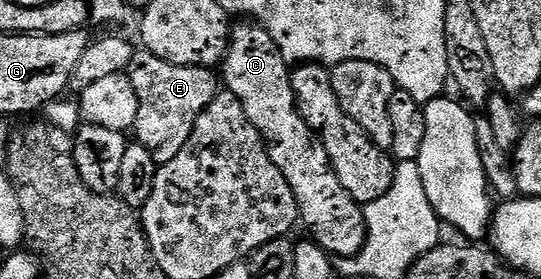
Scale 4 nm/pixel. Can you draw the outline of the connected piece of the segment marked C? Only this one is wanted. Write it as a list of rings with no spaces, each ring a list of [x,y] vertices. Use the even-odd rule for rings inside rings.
[[[241,23],[245,24],[232,25],[229,49],[225,51],[225,59],[219,68],[224,87],[231,94],[235,94],[235,98],[239,98],[239,103],[243,105],[243,114],[247,114],[251,126],[259,130],[271,162],[275,162],[279,174],[287,178],[287,186],[291,186],[295,194],[300,223],[303,228],[305,224],[306,230],[309,231],[306,233],[323,251],[334,258],[356,256],[365,244],[365,213],[362,205],[358,204],[355,198],[351,198],[347,190],[343,190],[343,182],[339,182],[331,166],[331,158],[327,158],[327,150],[323,150],[323,142],[313,133],[311,126],[303,122],[295,102],[295,90],[291,86],[291,65],[283,58],[279,46],[275,46],[275,38],[271,38],[271,34],[267,34],[265,27],[259,23]]]

